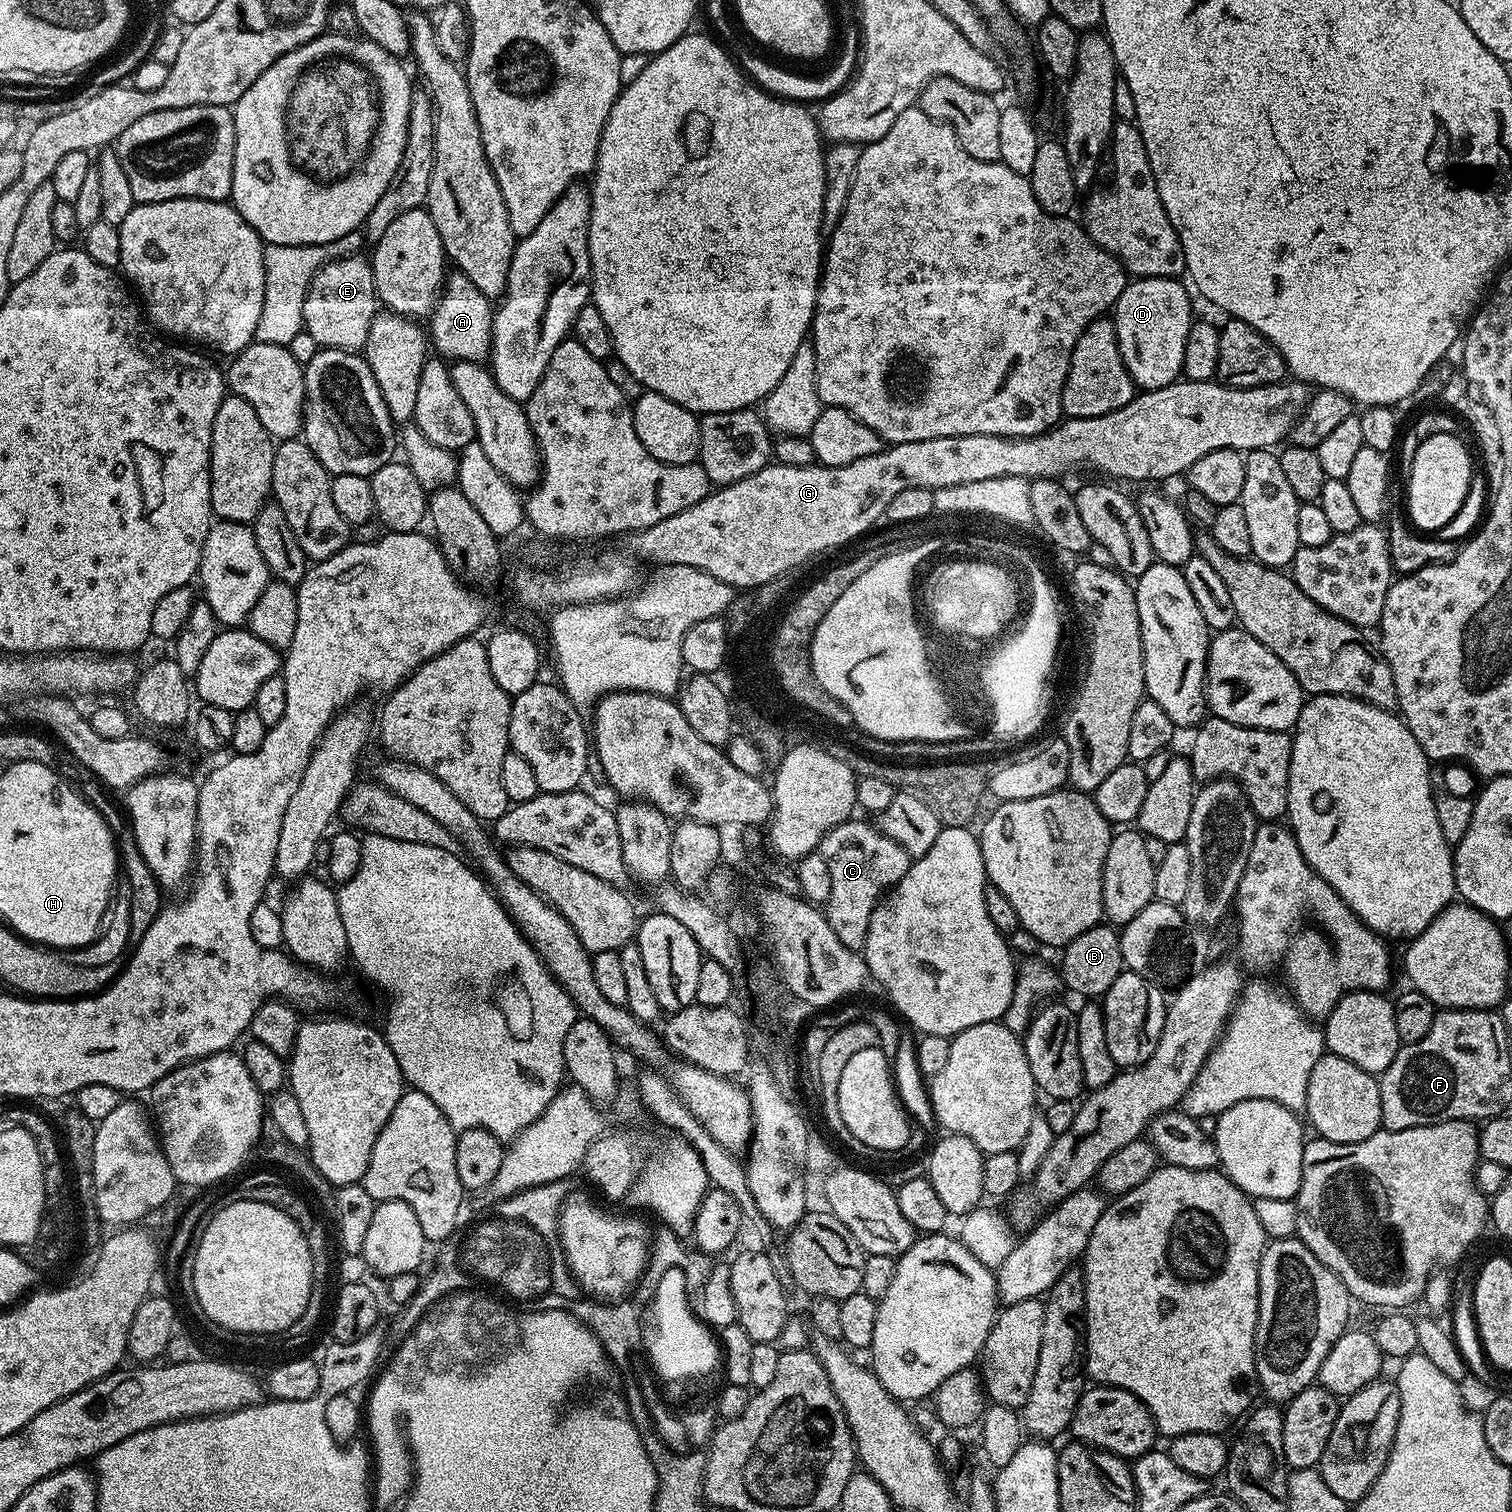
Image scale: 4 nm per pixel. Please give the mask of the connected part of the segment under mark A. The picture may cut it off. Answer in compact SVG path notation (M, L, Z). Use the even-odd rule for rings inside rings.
M459 270L447 273L444 287L436 298L436 307L430 313L432 332L430 328L430 344L436 348L445 361L455 362L469 360L475 364L487 361L492 351L492 313L493 301L466 274Z

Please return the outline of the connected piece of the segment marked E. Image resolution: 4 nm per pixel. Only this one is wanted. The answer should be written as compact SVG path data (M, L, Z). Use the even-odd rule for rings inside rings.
M357 254L323 264L316 271L316 277L308 283L306 302L302 306L304 331L310 333L321 348L337 348L343 352L355 353L363 349L370 322L378 311L378 297L372 265L362 257Z

